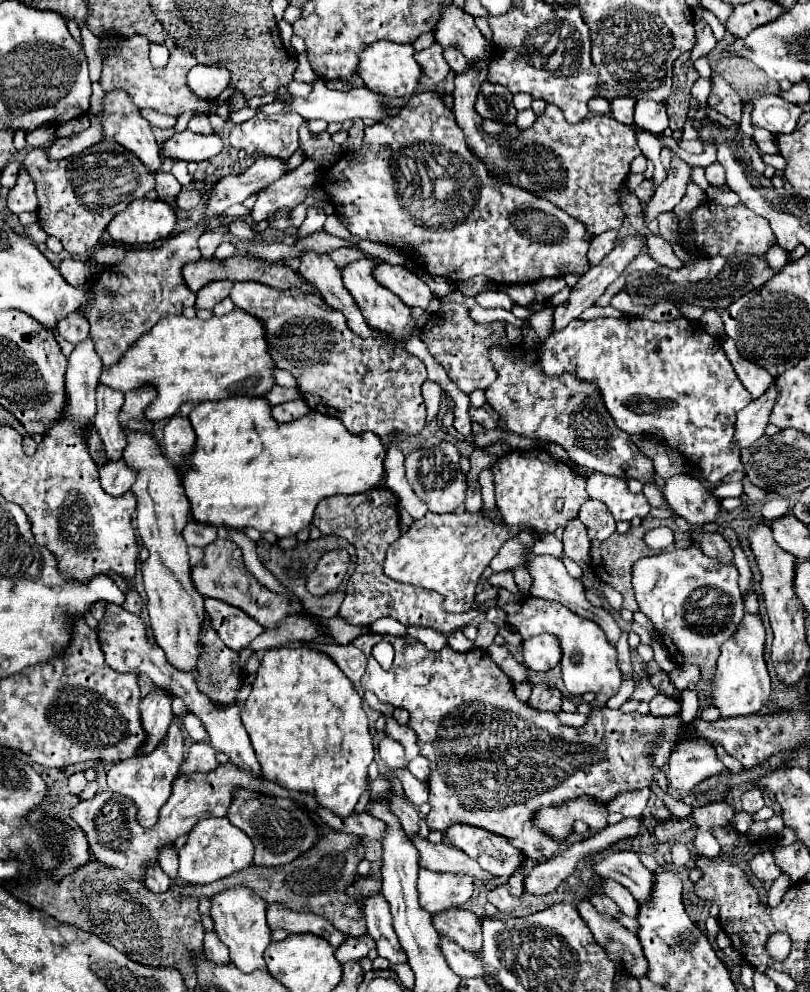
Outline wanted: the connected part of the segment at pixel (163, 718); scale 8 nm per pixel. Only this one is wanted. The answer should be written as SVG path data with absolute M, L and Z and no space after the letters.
M156 689L152 693L148 693L142 701L140 701L140 717L142 717L142 727L146 729L146 743L142 747L142 753L150 753L160 739L166 735L168 725L172 721L172 699L174 695L170 695L168 691Z

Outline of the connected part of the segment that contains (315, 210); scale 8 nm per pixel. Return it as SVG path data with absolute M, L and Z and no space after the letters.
M308 207L308 215L306 215L304 223L302 223L300 229L298 229L300 237L312 235L312 233L316 233L316 231L322 231L322 229L324 229L324 221L326 221L324 209L320 209L320 207Z

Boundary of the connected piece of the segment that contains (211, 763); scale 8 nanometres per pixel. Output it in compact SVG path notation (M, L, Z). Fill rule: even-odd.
M194 743L190 747L190 755L184 757L180 773L194 773L194 771L212 771L218 765L216 761L216 753L208 743Z

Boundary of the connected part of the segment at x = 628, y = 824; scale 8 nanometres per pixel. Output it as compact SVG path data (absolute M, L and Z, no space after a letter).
M628 817L628 819L622 819L622 821L616 823L616 825L608 825L606 829L598 831L596 835L592 835L592 837L580 841L580 843L570 845L564 853L560 853L560 855L556 855L556 857L550 857L550 859L546 859L546 861L542 861L542 863L538 863L538 865L534 865L532 871L528 873L528 877L524 879L524 889L526 889L528 893L532 893L532 895L546 895L546 893L554 891L562 881L566 881L566 879L574 873L576 865L578 865L582 859L586 859L586 857L590 857L592 853L598 853L598 851L602 851L602 849L608 849L610 845L614 845L614 843L618 843L618 841L622 841L622 839L636 837L638 831L640 831L640 825L642 825L642 817Z

